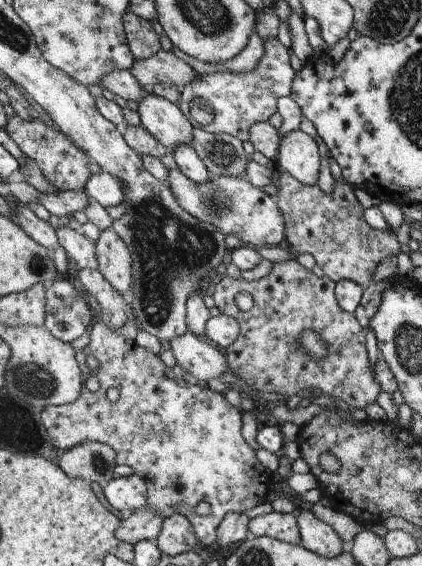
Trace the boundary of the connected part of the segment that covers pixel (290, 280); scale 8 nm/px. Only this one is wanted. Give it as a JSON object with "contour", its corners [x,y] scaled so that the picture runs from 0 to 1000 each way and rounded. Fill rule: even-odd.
{"contour":[[[701,458],[652,465],[642,481],[614,495],[585,496],[576,489],[552,493],[538,488],[512,504],[493,504],[491,514],[509,532],[507,541],[519,544],[524,555],[557,560],[569,576],[566,597],[533,618],[545,654],[611,693],[647,693],[687,703],[713,689],[742,684],[780,700],[808,703],[825,717],[855,724],[893,710],[905,686],[870,631],[870,585],[851,574],[839,553],[803,541],[791,518],[794,507],[796,498],[775,486],[756,491],[742,479],[713,470]],[[573,512],[590,516],[602,534],[600,542],[583,551],[571,549],[557,535],[557,519]],[[723,581],[744,583],[773,604],[777,625],[768,634],[749,638],[706,615],[706,597]]]}

